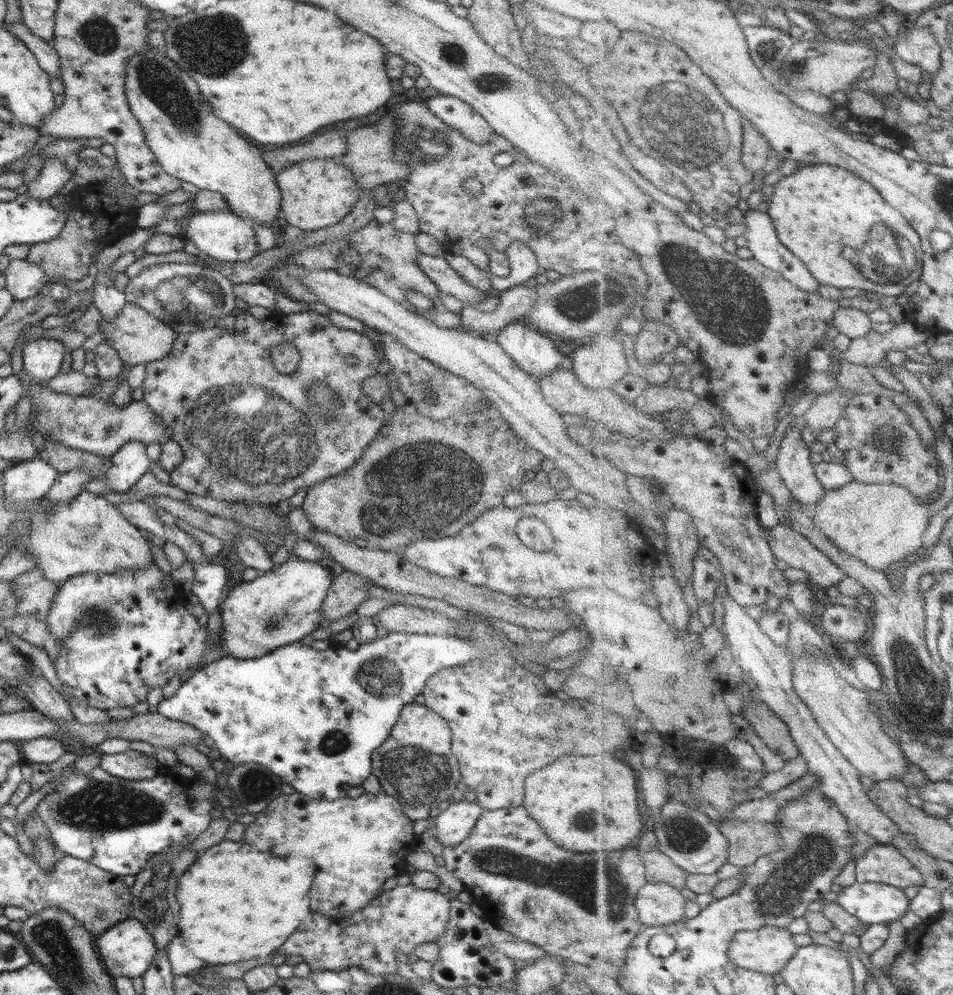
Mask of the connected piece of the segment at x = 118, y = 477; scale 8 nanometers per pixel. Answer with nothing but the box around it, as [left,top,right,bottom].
[82,442,152,495]

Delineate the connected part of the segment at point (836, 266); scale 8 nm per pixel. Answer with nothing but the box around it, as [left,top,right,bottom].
[768,163,924,296]

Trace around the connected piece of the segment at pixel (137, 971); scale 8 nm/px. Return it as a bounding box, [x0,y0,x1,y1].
[94,918,157,979]

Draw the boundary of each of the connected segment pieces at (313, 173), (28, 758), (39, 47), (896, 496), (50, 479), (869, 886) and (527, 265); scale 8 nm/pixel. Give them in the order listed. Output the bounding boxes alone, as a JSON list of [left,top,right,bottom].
[[275,158,359,231],[20,737,67,764],[4,23,60,79],[809,480,933,571],[3,458,59,504],[837,882,912,926],[491,240,538,294]]

